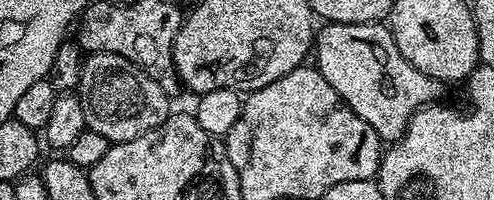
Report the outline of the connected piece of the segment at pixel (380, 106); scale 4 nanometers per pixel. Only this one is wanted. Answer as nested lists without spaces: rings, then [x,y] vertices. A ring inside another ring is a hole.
[[[337,25],[329,28],[324,42],[319,42],[318,64],[322,75],[378,127],[385,147],[399,148],[406,142],[416,118],[424,115],[433,104],[434,82],[422,71],[410,67],[406,55],[398,51],[391,28],[384,25]]]

